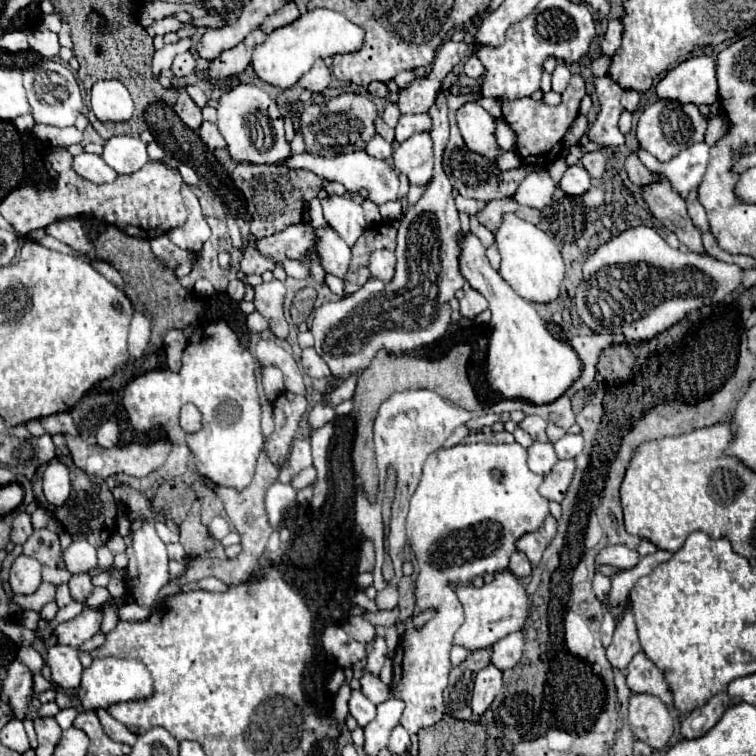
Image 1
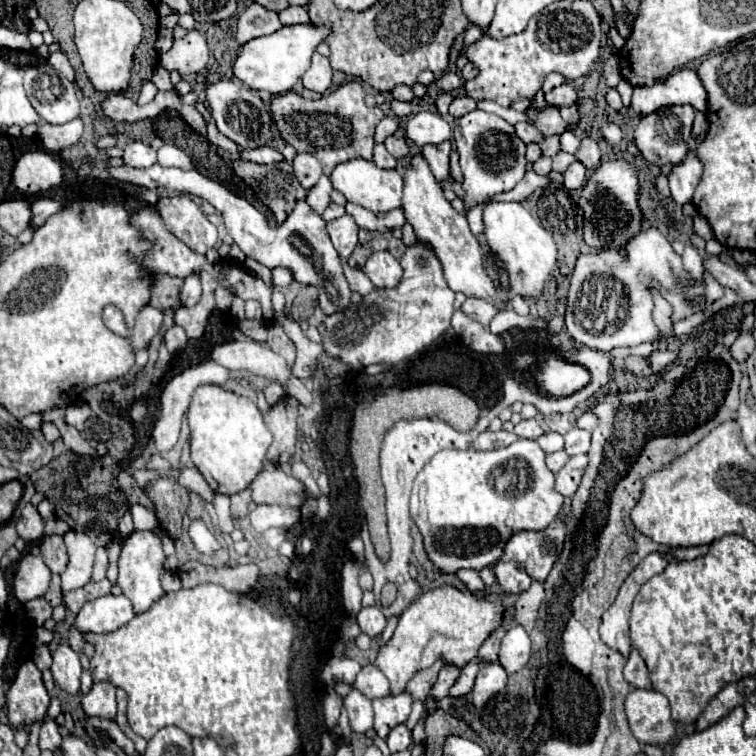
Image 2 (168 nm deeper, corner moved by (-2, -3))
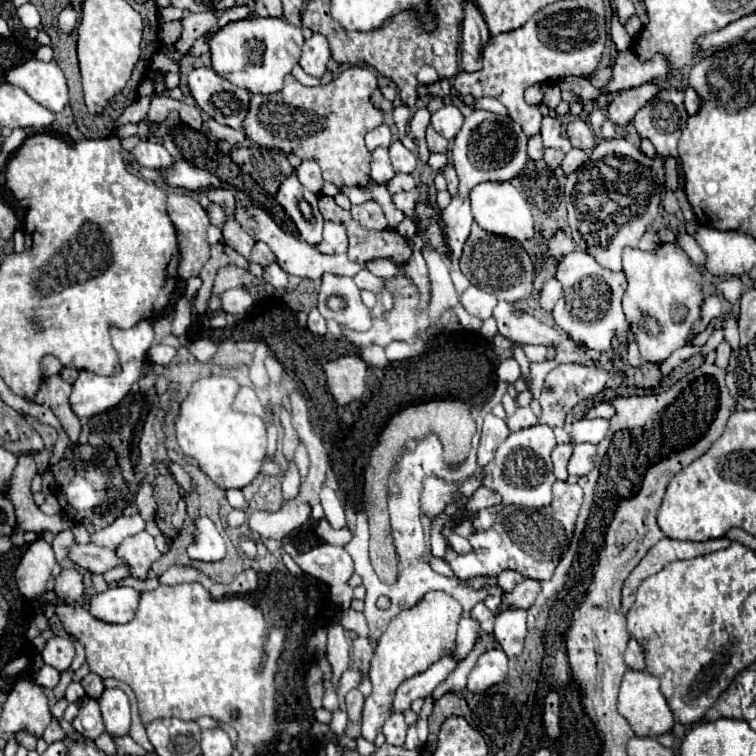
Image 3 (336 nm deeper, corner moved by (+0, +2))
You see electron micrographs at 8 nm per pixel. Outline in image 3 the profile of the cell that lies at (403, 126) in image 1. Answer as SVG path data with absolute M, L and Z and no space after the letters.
M447 103L445 107L441 107L439 111L435 111L431 115L431 127L449 141L455 137L455 133L461 129L461 125L463 125L463 115L451 103Z

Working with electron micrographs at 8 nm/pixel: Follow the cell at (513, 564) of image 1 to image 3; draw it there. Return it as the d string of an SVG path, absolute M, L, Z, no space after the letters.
M507 569L507 571L503 571L503 573L499 573L499 575L497 575L497 581L499 581L497 585L507 593L507 591L511 591L515 585L519 585L523 579L525 579L525 577L523 577L521 573Z

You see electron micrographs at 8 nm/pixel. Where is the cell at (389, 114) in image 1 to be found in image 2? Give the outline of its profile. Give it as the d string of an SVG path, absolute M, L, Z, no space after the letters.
M383 118L379 124L377 124L377 130L375 130L375 142L385 142L387 136L393 136L397 130L397 120L393 118Z

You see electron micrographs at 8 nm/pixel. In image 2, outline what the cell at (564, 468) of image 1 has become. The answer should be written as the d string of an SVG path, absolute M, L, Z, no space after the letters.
M587 454L571 456L569 462L557 472L555 486L557 486L557 490L559 490L563 496L571 496L571 494L577 490L577 486L579 486L579 482L581 482L583 474L585 474L585 470L587 470L587 464L589 464L589 456L587 456Z

